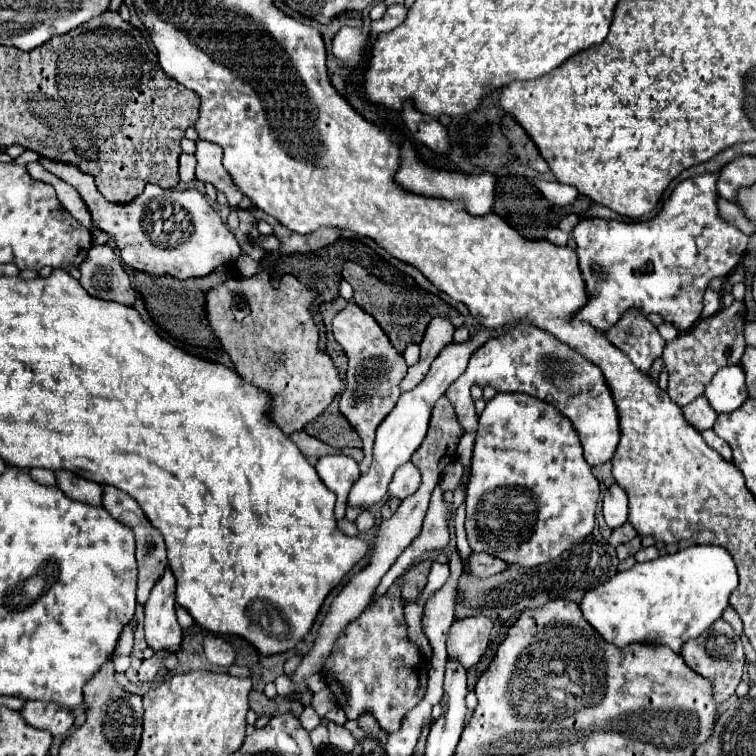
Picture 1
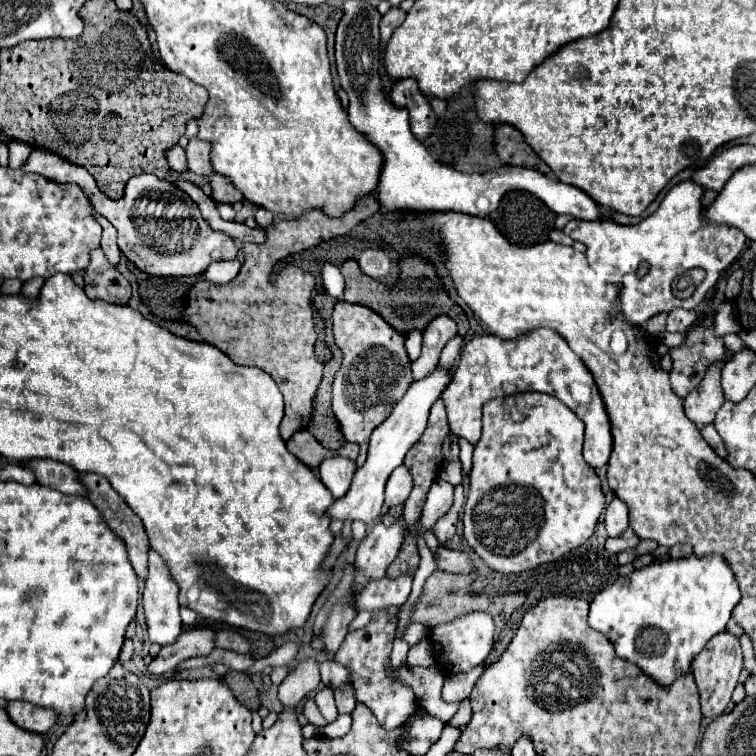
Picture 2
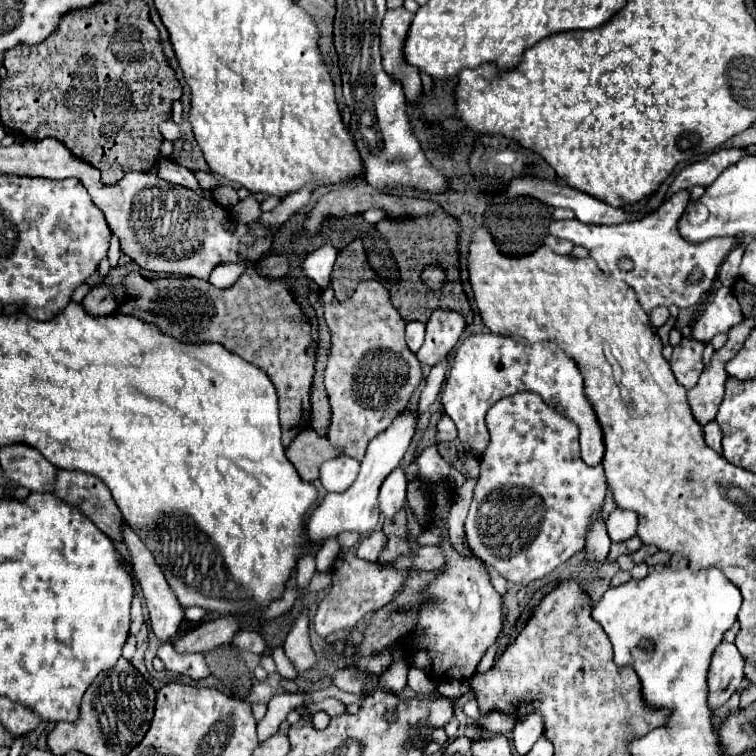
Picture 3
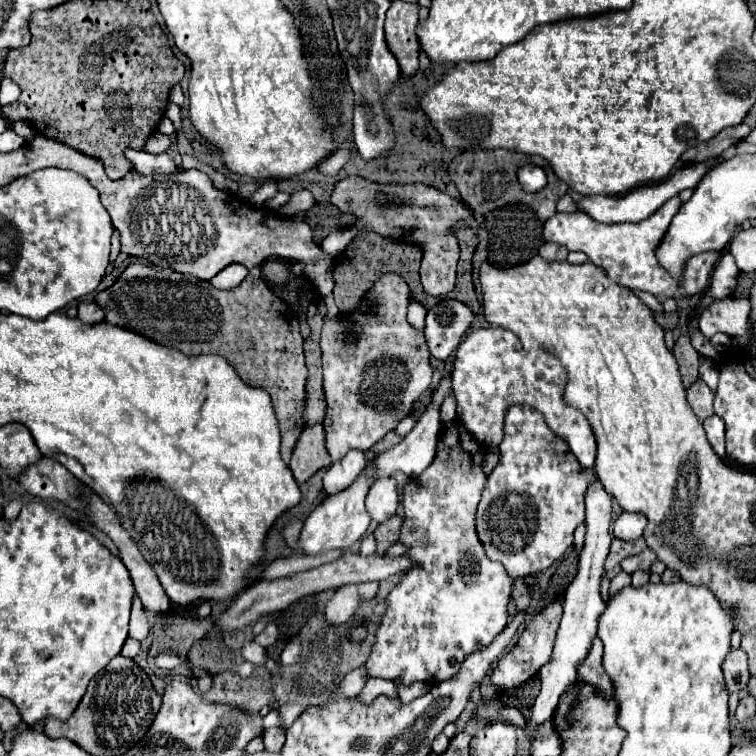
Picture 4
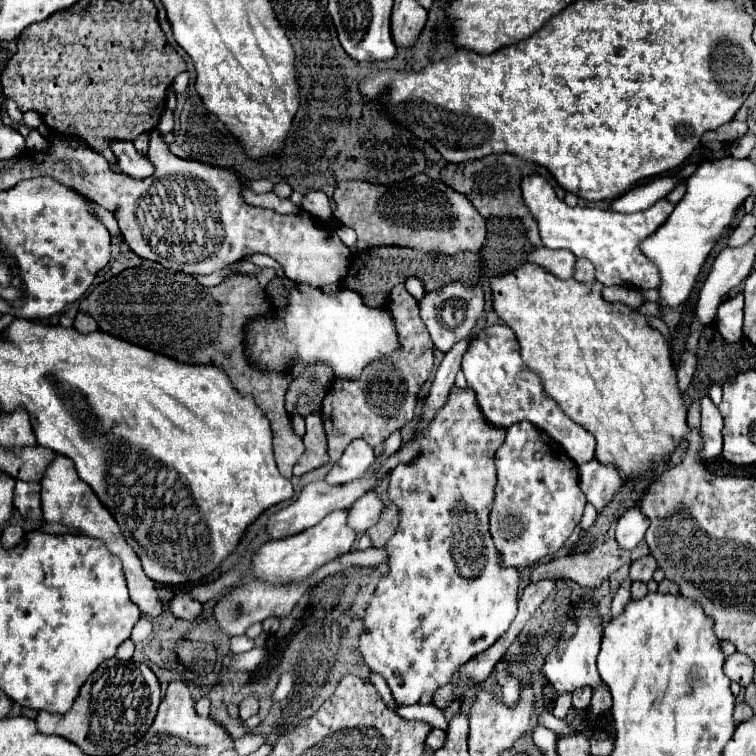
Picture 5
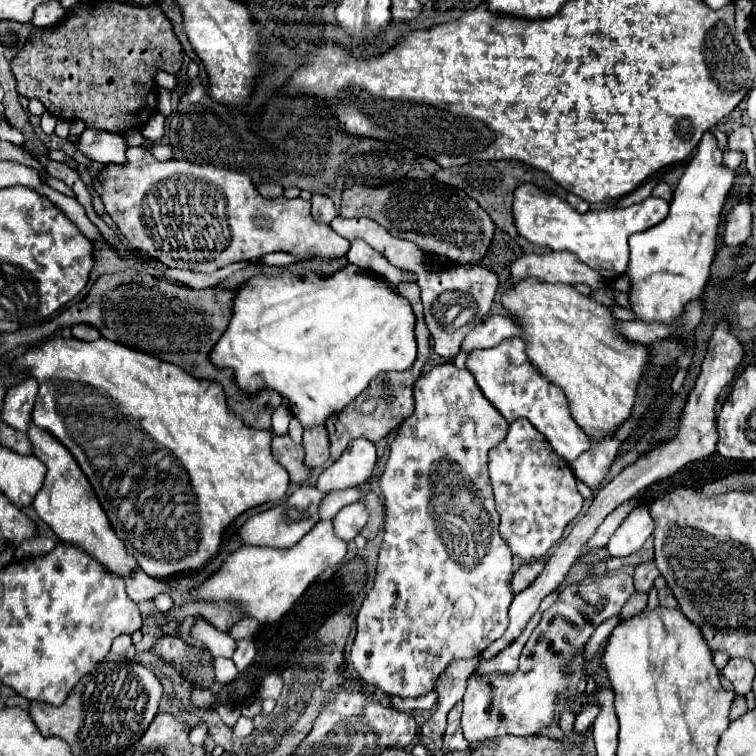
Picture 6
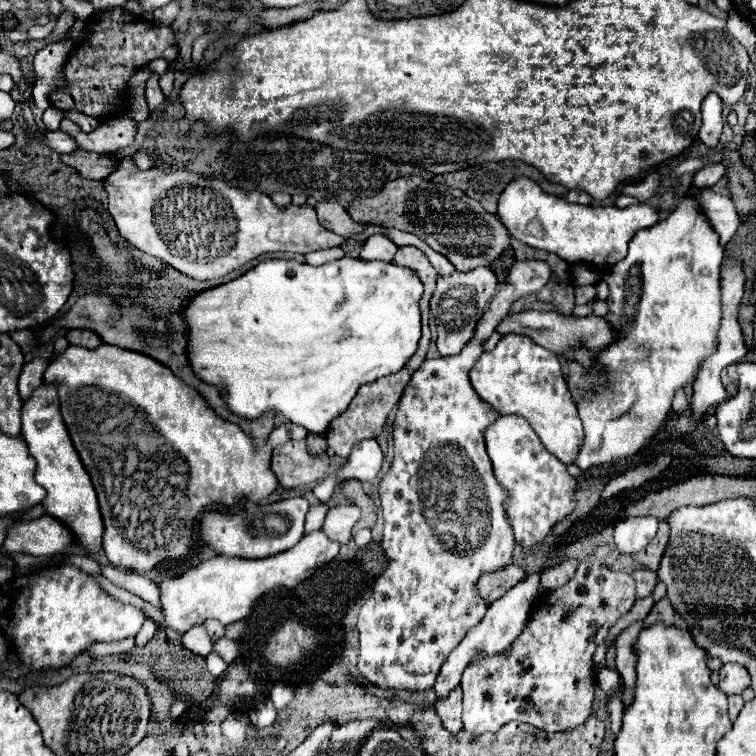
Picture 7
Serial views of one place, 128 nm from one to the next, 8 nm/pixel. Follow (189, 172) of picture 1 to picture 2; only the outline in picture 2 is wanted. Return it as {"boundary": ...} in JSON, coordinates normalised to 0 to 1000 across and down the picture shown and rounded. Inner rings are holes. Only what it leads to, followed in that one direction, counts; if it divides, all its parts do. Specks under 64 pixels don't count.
{"boundary":[[[235,190],[228,198],[220,201],[220,212],[222,212],[222,217],[230,225],[235,225],[235,228],[243,228],[246,225],[246,204],[243,204],[243,198]]]}

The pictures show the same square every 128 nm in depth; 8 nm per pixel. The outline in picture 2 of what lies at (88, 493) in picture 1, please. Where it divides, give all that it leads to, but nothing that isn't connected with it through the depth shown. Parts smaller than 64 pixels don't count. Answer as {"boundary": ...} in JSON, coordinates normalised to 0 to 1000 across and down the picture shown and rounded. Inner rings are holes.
{"boundary":[[[40,608],[37,614],[26,614],[48,630],[48,638],[61,646],[71,646],[82,653],[111,653],[111,643],[103,638],[103,624],[90,614],[79,614],[71,608]]]}

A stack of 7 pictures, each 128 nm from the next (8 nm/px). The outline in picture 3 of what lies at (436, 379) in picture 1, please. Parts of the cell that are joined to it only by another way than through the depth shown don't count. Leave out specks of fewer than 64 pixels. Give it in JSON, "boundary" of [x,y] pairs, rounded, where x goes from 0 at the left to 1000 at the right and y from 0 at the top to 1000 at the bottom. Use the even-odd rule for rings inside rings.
{"boundary":[[[550,545],[529,548],[516,561],[516,566],[511,566],[503,577],[497,577],[487,587],[471,638],[452,653],[431,653],[429,656],[429,661],[415,672],[415,677],[410,680],[410,688],[405,693],[405,706],[418,722],[426,722],[431,714],[444,712],[452,704],[474,704],[476,709],[495,704],[500,683],[503,683],[500,646],[508,638],[508,632],[529,614],[545,577],[548,577],[548,569],[550,569]]]}

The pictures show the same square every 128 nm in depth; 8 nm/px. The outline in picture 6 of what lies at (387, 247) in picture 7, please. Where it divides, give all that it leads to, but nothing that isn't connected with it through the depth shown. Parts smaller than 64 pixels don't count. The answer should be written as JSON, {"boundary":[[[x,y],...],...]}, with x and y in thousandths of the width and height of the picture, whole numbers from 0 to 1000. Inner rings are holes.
{"boundary":[[[479,317],[466,320],[466,325],[460,331],[460,344],[466,349],[471,349],[474,354],[479,354],[479,357],[489,357],[489,360],[497,360],[497,362],[519,370],[519,376],[529,376],[529,370],[545,370],[545,368],[550,370],[548,360],[537,357],[537,362],[534,362],[532,354],[519,352],[513,341],[503,339],[503,333],[497,333],[495,328],[489,328]]]}

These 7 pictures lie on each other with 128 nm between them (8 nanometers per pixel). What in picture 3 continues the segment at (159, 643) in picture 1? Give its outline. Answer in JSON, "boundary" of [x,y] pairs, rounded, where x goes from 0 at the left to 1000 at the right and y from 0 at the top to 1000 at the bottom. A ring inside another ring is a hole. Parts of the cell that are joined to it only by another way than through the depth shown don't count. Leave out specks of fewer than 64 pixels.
{"boundary":[[[161,693],[161,717],[169,728],[169,735],[172,735],[172,743],[177,749],[177,759],[183,765],[183,772],[188,778],[188,786],[190,786],[190,796],[193,796],[193,804],[198,810],[198,825],[201,825],[201,836],[204,841],[212,847],[212,849],[222,849],[225,844],[230,844],[230,839],[235,836],[238,831],[238,823],[243,817],[243,804],[235,799],[235,794],[230,791],[225,775],[220,775],[220,765],[214,759],[214,754],[209,751],[209,746],[204,743],[198,728],[185,717],[185,712],[180,709],[180,704],[169,696],[169,693]]]}

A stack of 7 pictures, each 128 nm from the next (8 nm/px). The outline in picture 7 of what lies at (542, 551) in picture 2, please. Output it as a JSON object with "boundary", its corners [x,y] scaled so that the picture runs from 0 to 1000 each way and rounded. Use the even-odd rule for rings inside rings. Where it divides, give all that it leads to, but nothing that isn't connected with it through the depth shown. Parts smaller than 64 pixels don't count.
{"boundary":[[[659,550],[659,556],[643,566],[640,579],[656,632],[672,648],[669,677],[677,688],[680,712],[693,722],[693,730],[701,730],[706,720],[725,709],[728,698],[738,688],[749,685],[759,675],[762,635],[751,627],[749,614],[720,593],[704,563],[690,550]]]}

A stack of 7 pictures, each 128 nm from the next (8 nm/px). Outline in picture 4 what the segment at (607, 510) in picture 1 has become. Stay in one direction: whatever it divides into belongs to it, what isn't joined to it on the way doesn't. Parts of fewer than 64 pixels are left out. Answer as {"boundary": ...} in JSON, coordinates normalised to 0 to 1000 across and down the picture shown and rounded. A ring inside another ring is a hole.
{"boundary":[[[823,677],[812,690],[812,709],[820,714],[844,714],[854,698],[854,683],[839,677]]]}

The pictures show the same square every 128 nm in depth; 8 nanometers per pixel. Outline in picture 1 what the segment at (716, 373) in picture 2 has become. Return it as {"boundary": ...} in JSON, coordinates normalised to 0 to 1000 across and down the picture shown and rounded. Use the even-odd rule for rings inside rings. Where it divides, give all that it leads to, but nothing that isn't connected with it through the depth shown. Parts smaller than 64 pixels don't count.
{"boundary":[[[923,524],[921,529],[915,529],[915,534],[905,537],[905,553],[923,569],[931,571],[937,566],[944,563],[947,556],[947,545],[942,545],[942,537],[937,534],[937,529],[931,529],[931,524]]]}

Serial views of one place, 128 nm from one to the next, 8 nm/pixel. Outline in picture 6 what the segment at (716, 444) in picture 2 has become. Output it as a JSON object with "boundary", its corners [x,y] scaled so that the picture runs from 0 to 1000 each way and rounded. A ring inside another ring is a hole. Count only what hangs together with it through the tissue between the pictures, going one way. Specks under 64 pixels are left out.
{"boundary":[[[955,421],[950,426],[950,431],[944,434],[944,442],[937,452],[937,466],[931,471],[931,479],[929,479],[929,489],[926,489],[926,497],[907,529],[907,537],[899,548],[899,558],[897,558],[897,566],[894,566],[894,577],[886,579],[884,585],[878,587],[870,587],[868,593],[862,593],[860,598],[854,598],[849,606],[844,606],[839,614],[828,616],[815,632],[810,632],[802,643],[796,643],[791,648],[791,653],[786,656],[780,672],[772,677],[772,683],[762,690],[762,696],[757,698],[757,704],[738,720],[738,725],[733,728],[733,733],[722,741],[720,746],[720,754],[714,757],[714,762],[696,778],[690,780],[688,786],[680,788],[677,799],[675,799],[675,825],[667,836],[667,841],[661,841],[659,847],[653,847],[640,862],[638,862],[638,870],[651,870],[653,865],[659,865],[661,860],[667,860],[696,828],[696,823],[706,815],[706,810],[712,807],[714,796],[720,788],[725,788],[728,783],[733,783],[746,762],[751,759],[754,749],[759,746],[770,720],[788,704],[788,698],[796,693],[796,688],[810,677],[815,675],[820,667],[825,667],[828,661],[833,661],[839,653],[844,653],[847,648],[857,646],[860,640],[870,638],[870,635],[878,635],[889,627],[894,627],[902,616],[918,611],[918,608],[926,608],[931,603],[939,603],[944,595],[947,595],[947,582],[950,582],[950,571],[947,571],[947,548],[944,548],[944,540],[947,540],[947,532],[950,532],[950,524],[952,519],[968,505],[971,500],[971,492],[974,492],[974,484],[981,479],[984,474],[984,460],[981,455],[976,452],[976,447],[968,442],[966,437],[966,426],[963,421]]]}

